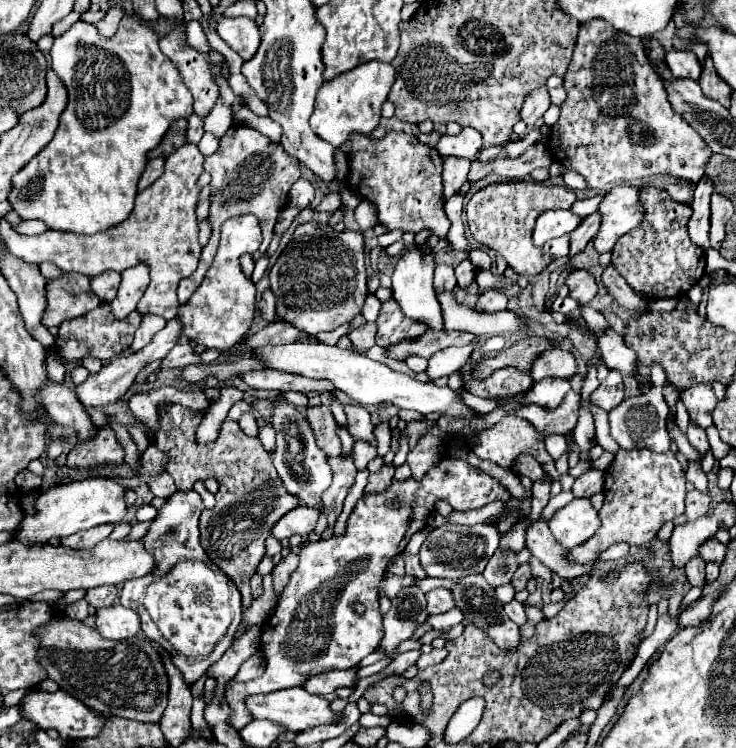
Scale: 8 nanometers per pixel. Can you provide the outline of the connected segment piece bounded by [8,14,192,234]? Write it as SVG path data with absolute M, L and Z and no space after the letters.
M126 14L112 38L104 38L94 24L78 20L60 38L54 38L50 56L52 70L68 90L68 106L50 144L12 180L14 188L8 202L22 218L44 220L52 230L96 234L128 218L138 178L148 160L146 154L162 142L172 122L192 116L192 94L176 64L162 54L156 30L138 14Z

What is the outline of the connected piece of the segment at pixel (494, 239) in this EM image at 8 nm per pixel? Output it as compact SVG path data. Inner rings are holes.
M500 182L490 184L476 194L466 204L466 216L468 216L468 228L478 244L492 248L496 254L504 256L508 266L516 274L540 274L548 264L550 258L542 254L540 248L536 248L530 240L534 220L546 212L564 208L568 210L576 200L576 194L564 186L548 184L548 182Z

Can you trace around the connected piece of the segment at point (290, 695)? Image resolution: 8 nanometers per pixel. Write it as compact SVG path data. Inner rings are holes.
M300 686L278 690L278 692L270 692L270 694L252 694L252 696L248 696L244 700L244 704L250 710L252 718L270 720L274 724L284 726L286 730L292 730L292 732L302 732L302 730L318 726L318 724L334 724L334 722L340 720L340 716L330 712L328 700L324 700L324 698L320 698L316 694L308 694Z

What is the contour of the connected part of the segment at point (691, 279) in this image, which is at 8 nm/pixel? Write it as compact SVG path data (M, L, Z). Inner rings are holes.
M642 188L640 192L640 206L644 208L644 218L640 222L640 226L636 226L634 230L630 230L628 234L624 234L612 250L612 266L628 280L628 284L638 290L640 294L644 294L646 298L672 298L672 296L680 296L684 292L688 292L704 274L704 266L706 266L706 258L704 258L704 250L700 250L688 236L686 230L686 222L692 214L692 208L688 204L682 202L674 202L666 192L658 190L658 188Z

